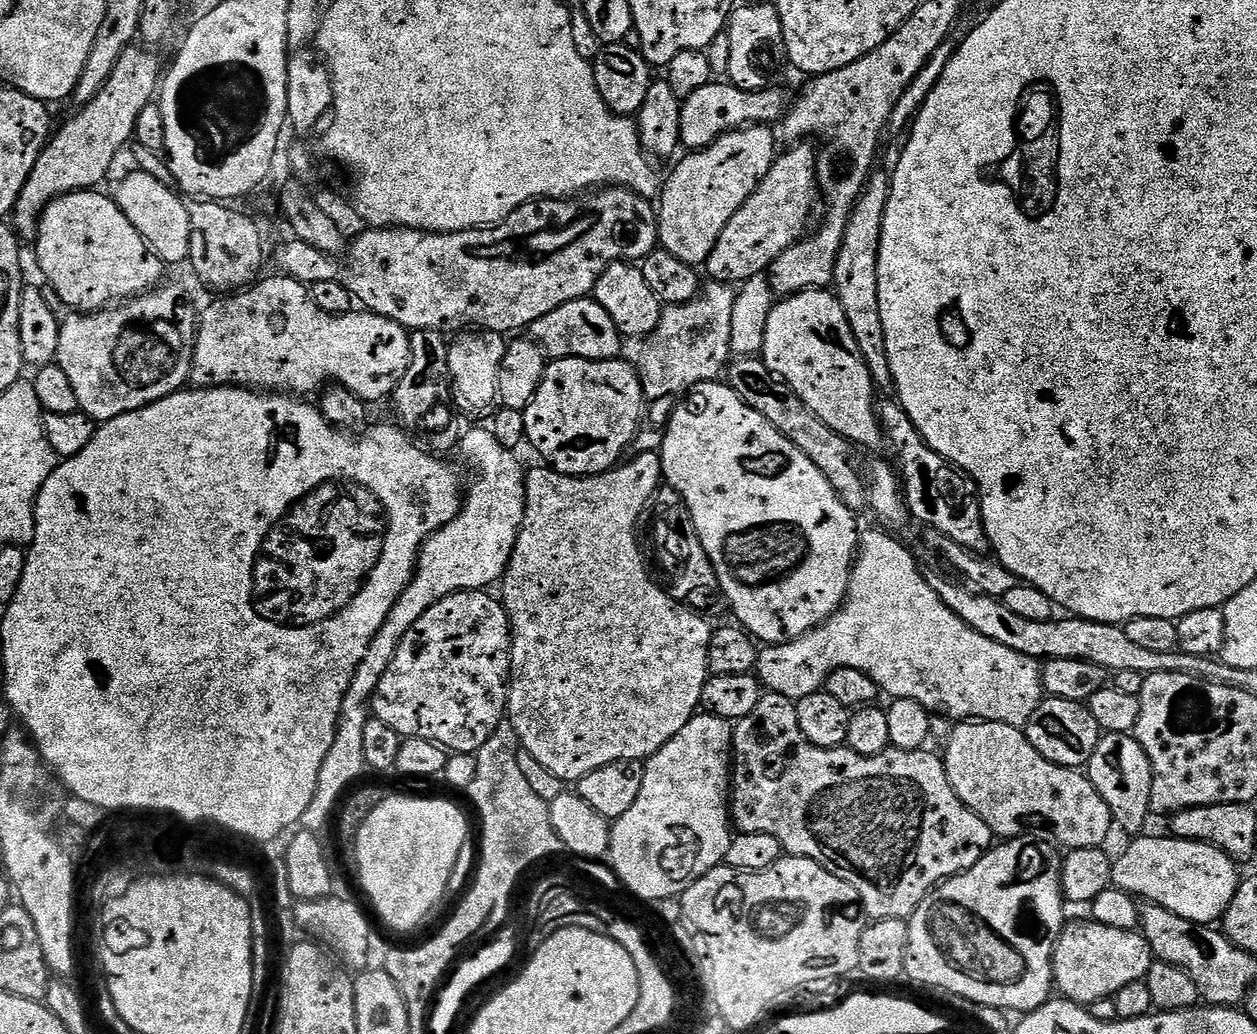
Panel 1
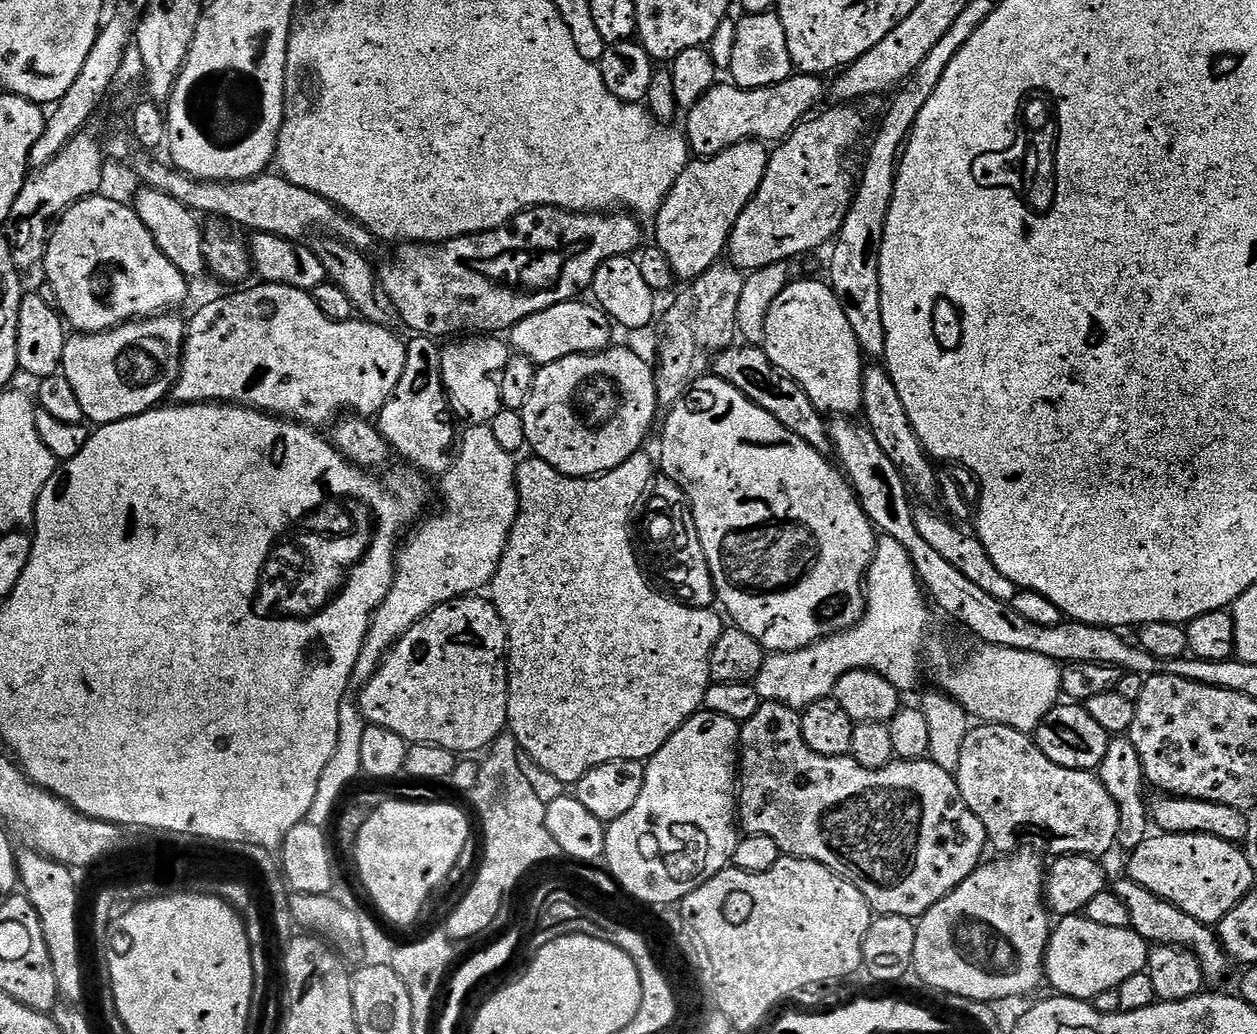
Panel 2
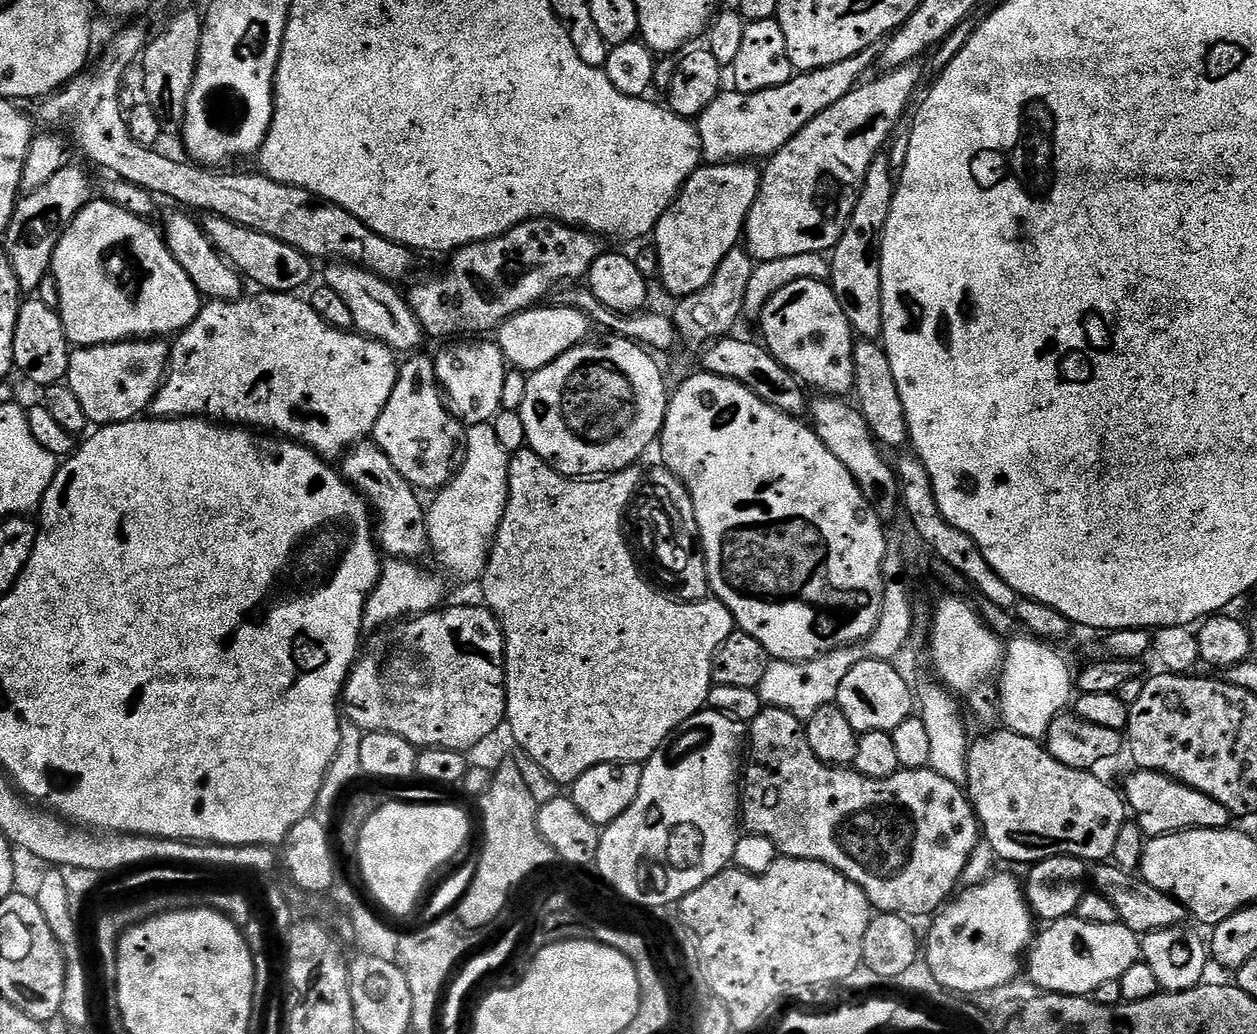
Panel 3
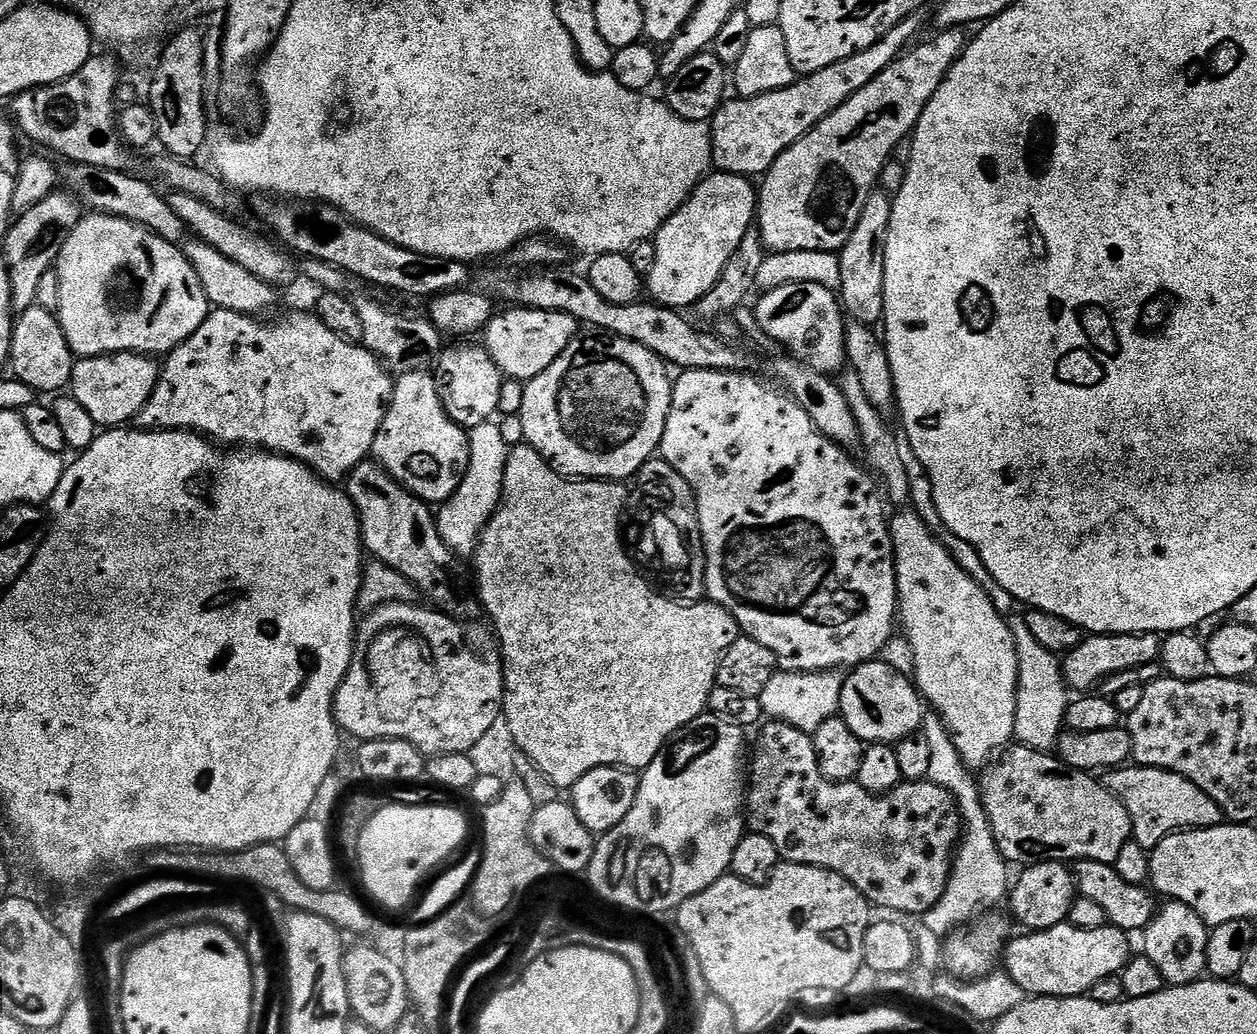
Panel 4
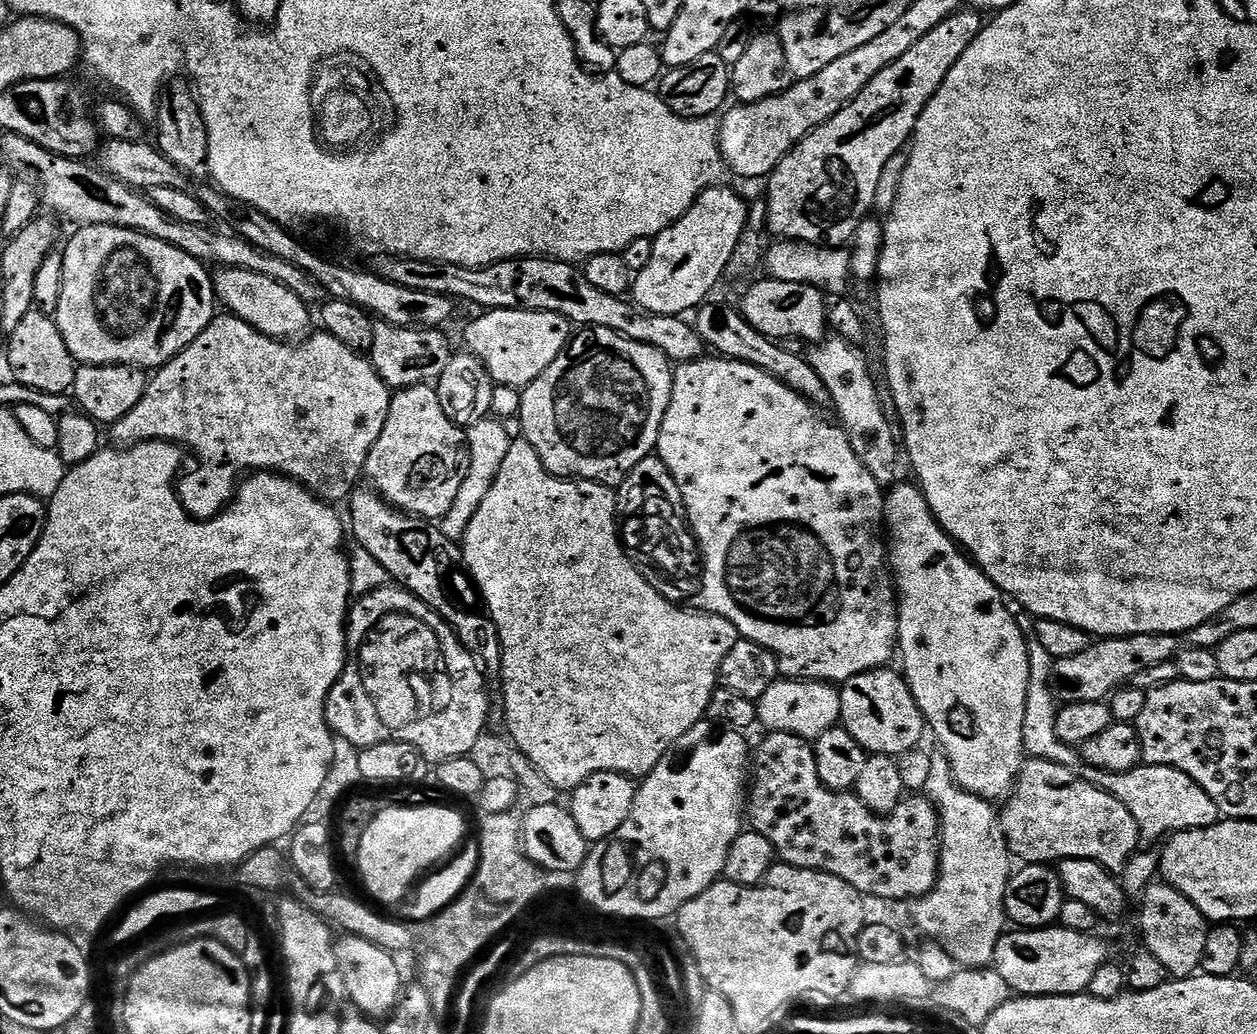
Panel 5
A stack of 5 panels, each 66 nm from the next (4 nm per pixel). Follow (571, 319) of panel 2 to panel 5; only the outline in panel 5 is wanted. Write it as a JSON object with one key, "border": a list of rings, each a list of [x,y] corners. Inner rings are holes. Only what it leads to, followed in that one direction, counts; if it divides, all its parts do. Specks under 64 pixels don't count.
{"border":[[[488,310],[464,332],[467,351],[481,361],[496,384],[521,390],[533,384],[568,347],[574,335],[566,318],[534,310]]]}

